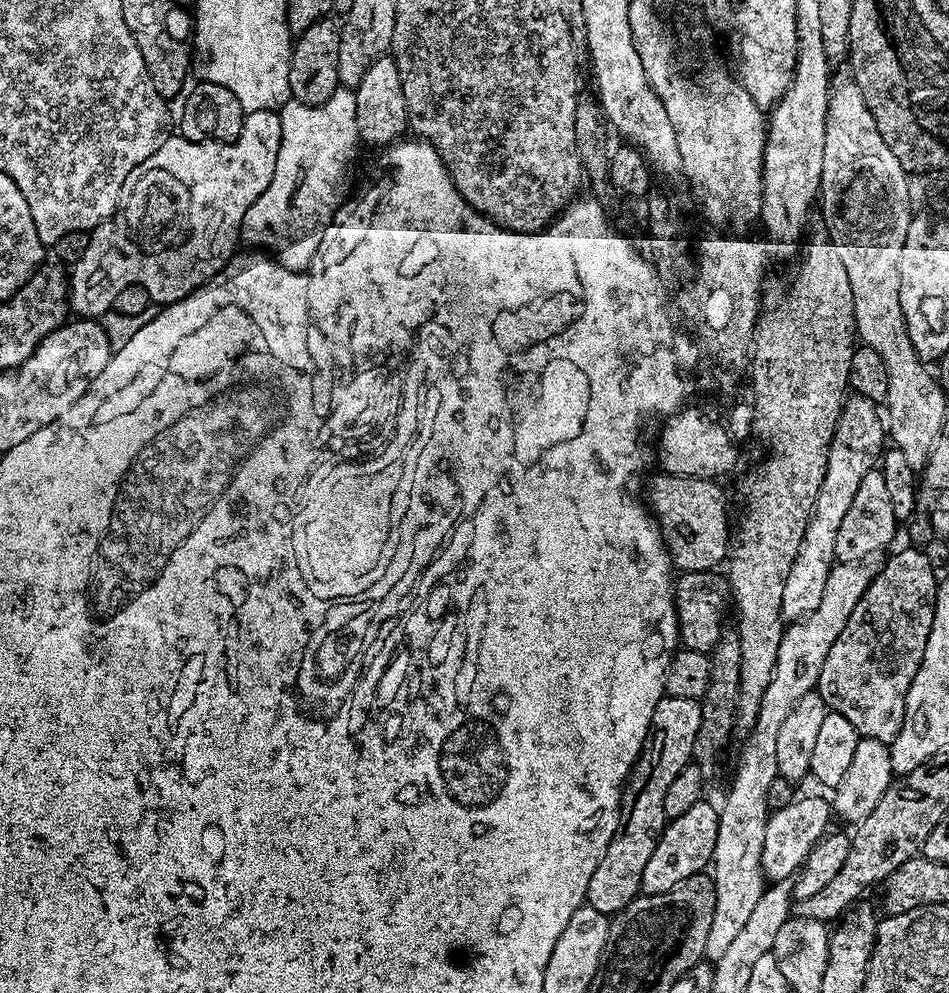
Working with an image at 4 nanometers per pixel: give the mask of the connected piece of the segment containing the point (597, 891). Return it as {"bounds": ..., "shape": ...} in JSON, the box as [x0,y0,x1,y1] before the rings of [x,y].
{"bounds":[587,694,693,918],"shape":[[[665,694],[654,706],[654,718],[646,734],[644,749],[640,751],[640,757],[625,783],[620,798],[620,821],[614,838],[610,838],[610,846],[606,846],[602,862],[598,862],[594,874],[590,874],[587,907],[611,918],[641,895],[642,870],[646,870],[646,861],[650,854],[654,854],[654,846],[658,846],[658,838],[664,833],[666,789],[674,778],[678,778],[678,774],[682,774],[687,764],[693,763],[693,731],[693,697],[678,698]]]}

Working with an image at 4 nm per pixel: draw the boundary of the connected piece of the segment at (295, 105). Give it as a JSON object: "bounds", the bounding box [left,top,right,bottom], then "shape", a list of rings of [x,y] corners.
{"bounds":[240,98,361,270],"shape":[[[356,98],[340,99],[288,99],[278,108],[282,138],[274,178],[267,190],[256,199],[254,206],[246,210],[246,218],[240,227],[240,234],[245,241],[248,239],[250,243],[257,244],[260,247],[257,249],[271,253],[284,268],[304,270],[311,265],[320,245],[320,237],[333,219],[334,209],[341,203],[340,183],[344,180],[344,171],[347,170],[348,163],[356,152],[356,144],[358,145],[360,131],[356,125],[356,111],[361,101]]]}

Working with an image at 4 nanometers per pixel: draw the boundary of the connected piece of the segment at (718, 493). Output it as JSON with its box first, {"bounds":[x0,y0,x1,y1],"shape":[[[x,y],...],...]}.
{"bounds":[647,471,732,573],"shape":[[[657,471],[657,476],[648,484],[647,507],[658,525],[668,554],[677,573],[690,571],[706,571],[717,569],[727,559],[732,538],[732,520],[728,518],[728,500],[725,492],[718,486],[715,479],[676,476],[674,473]]]}

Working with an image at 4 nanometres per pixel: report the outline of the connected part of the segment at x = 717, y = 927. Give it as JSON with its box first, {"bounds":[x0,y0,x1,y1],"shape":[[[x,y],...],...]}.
{"bounds":[705,560,879,962],"shape":[[[865,560],[860,563],[835,563],[820,604],[804,619],[793,621],[784,631],[778,650],[775,672],[766,692],[758,718],[747,736],[740,752],[740,765],[732,776],[732,785],[724,796],[724,805],[719,805],[718,842],[714,842],[714,854],[710,875],[714,886],[714,922],[710,922],[710,935],[706,938],[705,957],[715,962],[726,954],[730,942],[746,926],[758,898],[762,898],[766,887],[763,870],[763,838],[770,815],[768,795],[772,783],[778,780],[780,771],[777,761],[777,735],[780,727],[798,701],[813,691],[824,666],[824,660],[836,638],[840,636],[852,610],[866,592],[871,580],[878,573],[879,565]]]}

